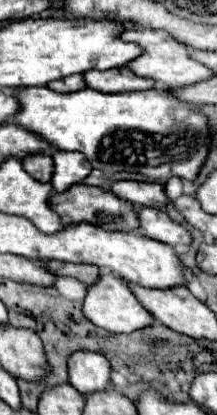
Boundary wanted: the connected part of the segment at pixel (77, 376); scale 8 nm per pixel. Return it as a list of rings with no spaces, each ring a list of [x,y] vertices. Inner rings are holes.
[[[75,352],[69,356],[69,382],[81,394],[107,390],[111,384],[111,364],[97,352]]]

